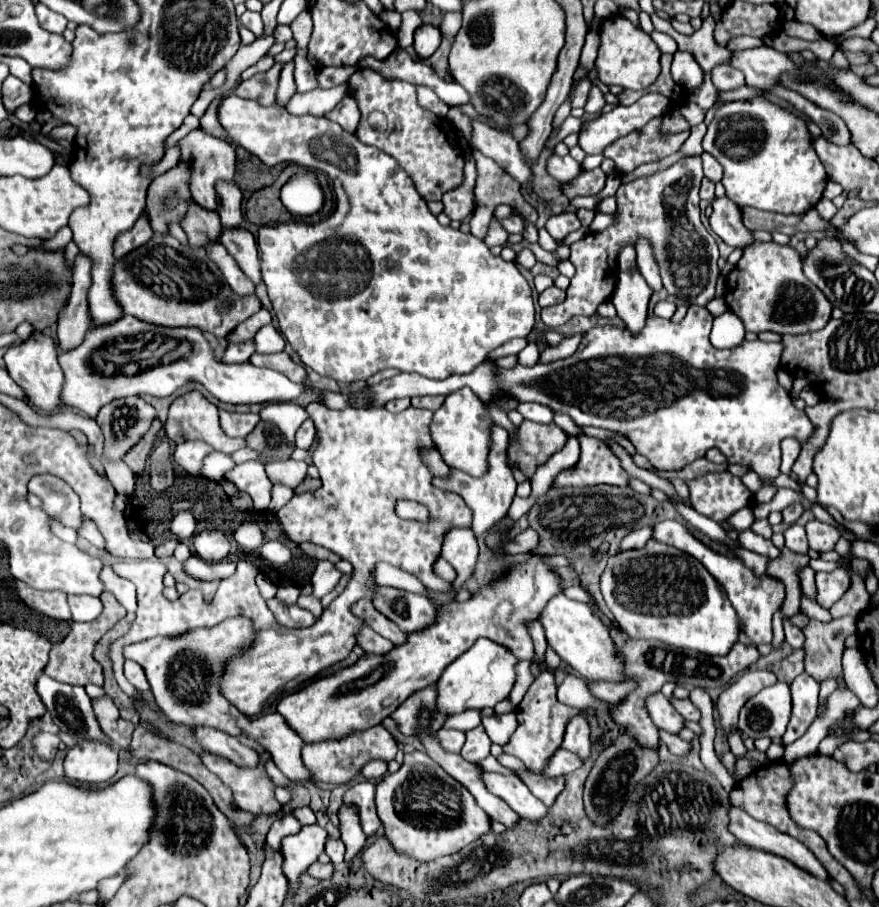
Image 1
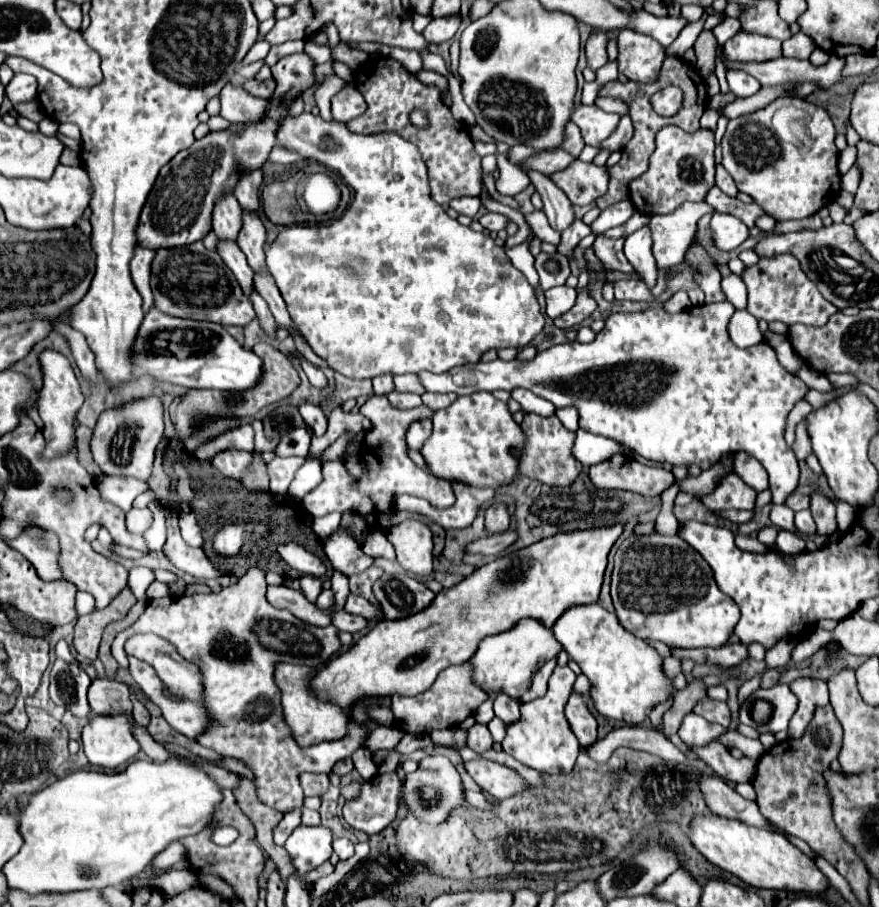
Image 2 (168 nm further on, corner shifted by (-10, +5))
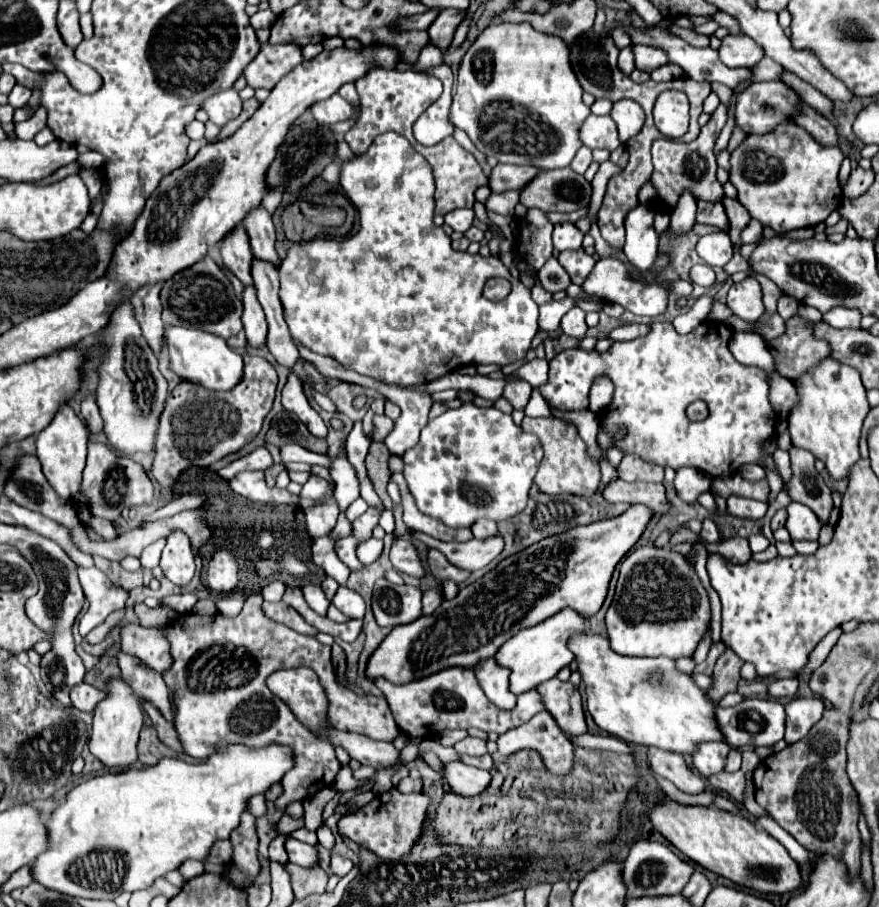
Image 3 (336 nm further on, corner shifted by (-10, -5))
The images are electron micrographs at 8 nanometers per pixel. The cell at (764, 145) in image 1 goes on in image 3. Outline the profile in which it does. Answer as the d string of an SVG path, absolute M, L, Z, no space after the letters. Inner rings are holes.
M793 123L783 125L783 129L777 129L775 133L763 137L745 137L745 141L731 155L729 181L735 185L739 193L737 199L753 219L773 227L777 233L787 233L801 227L815 227L839 207L841 185L837 181L837 173L843 159L845 155L839 147L821 147L803 127Z

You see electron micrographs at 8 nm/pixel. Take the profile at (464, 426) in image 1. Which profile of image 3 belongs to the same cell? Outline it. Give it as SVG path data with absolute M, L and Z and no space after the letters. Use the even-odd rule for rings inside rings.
M463 403L459 409L451 409L431 419L423 427L419 443L407 449L401 459L403 477L417 503L417 509L429 517L435 517L451 529L469 529L479 519L505 521L519 515L527 507L529 489L543 459L543 447L539 437L525 433L519 425L513 423L511 415L505 415L495 407L483 409L473 403Z

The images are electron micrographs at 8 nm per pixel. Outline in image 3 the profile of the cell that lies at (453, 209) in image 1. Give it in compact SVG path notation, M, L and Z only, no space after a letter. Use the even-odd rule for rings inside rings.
M453 209L451 213L445 215L445 223L459 233L465 233L473 225L473 219L475 219L473 209Z

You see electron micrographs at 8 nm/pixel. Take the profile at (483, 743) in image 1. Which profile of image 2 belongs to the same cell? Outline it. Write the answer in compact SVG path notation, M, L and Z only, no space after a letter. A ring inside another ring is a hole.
M473 725L469 729L469 739L467 739L467 747L473 749L475 753L483 753L483 751L489 751L493 747L493 739L491 739L491 733L487 729L487 725Z

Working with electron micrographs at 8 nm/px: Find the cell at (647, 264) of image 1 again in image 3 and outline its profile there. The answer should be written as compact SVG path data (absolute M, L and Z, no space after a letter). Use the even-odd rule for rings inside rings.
M685 189L679 195L679 201L675 205L675 209L671 211L671 223L669 229L673 229L675 235L681 235L685 231L689 231L695 225L695 197L689 189Z

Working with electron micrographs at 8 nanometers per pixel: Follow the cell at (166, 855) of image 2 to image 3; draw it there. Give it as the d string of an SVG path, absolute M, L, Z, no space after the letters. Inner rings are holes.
M185 861L185 863L179 867L179 872L185 880L197 877L201 875L203 871L205 871L205 867L203 867L203 863L199 863L199 861Z

